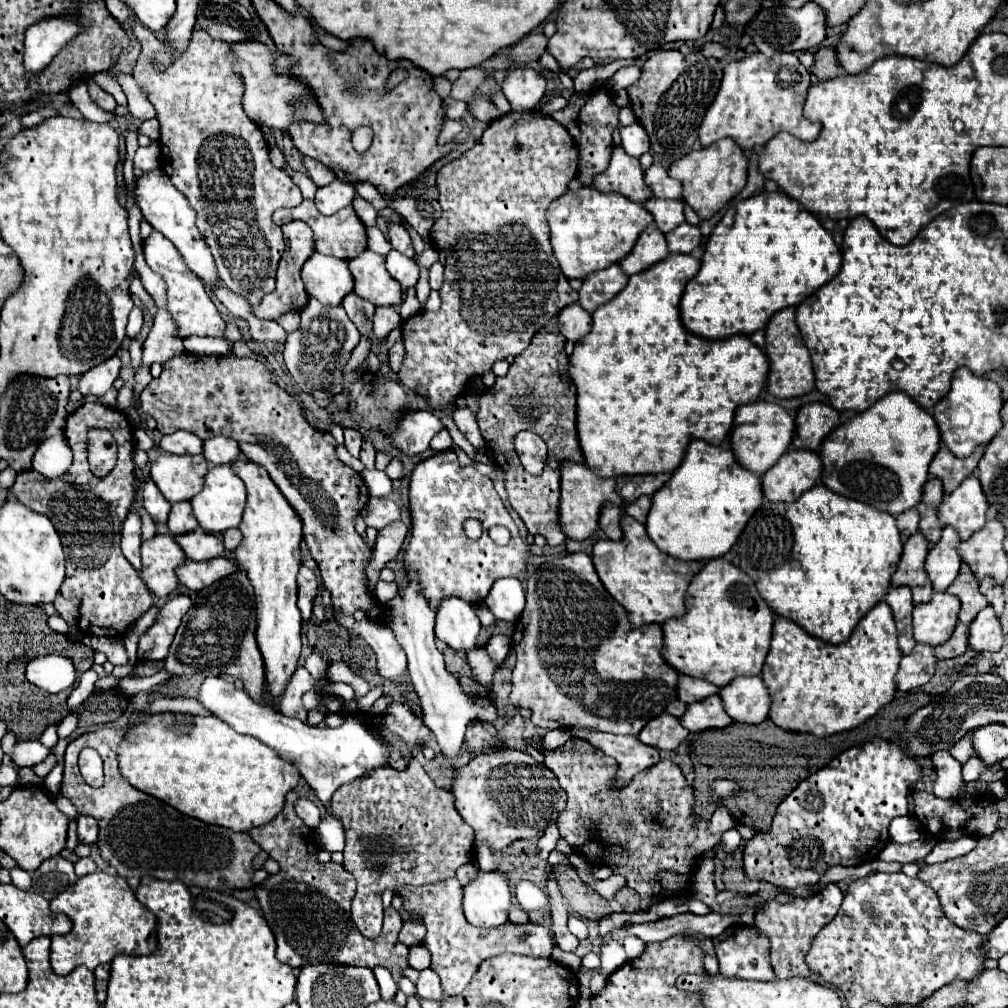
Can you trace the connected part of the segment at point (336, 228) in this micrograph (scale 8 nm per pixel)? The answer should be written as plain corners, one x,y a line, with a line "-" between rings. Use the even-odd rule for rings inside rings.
294,172
294,174
292,174
292,182
298,182
298,188
302,190
304,200
302,200
302,204
296,206
296,208
278,208
278,210
274,212
274,222
276,222
278,226
284,226
284,224
288,224
288,222
292,222
292,220
304,220
304,222
314,230
314,236
318,238
318,248
316,248
316,250
318,250
320,254
338,256
338,258
342,258
342,260
352,260
352,258
356,258
358,254
362,254
362,252
366,250
366,228
364,228
364,224
360,222
360,218
356,216
356,212
354,212
352,206
348,206
348,208
344,208
344,210
340,210
340,212
332,214
332,216
324,216
324,214
320,214
318,208
314,206
314,194
316,194
316,190
318,190
316,184
314,184
306,174
300,174
300,172

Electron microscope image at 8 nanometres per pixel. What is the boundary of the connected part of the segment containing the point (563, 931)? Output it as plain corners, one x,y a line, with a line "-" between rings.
558,906
554,912
552,912
552,926
550,926
552,934
554,934
554,940
556,940
556,946
566,950
566,952
574,952
576,946
578,946
578,938
574,934
570,934
568,926
566,926
566,914
562,910
562,906

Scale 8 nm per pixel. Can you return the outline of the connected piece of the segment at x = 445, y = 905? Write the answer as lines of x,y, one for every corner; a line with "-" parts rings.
448,878
438,884
422,886
422,888
402,888
398,892
404,898
406,910
420,914
422,922
426,924
426,938
424,946
432,954
432,966
436,974
442,980
442,990
446,996
460,994
472,980
472,976
478,972
478,966
492,956
498,954
520,954
530,958
550,958
550,952
554,948
552,934
548,928
536,926
536,924
522,924
516,926
512,922
494,928
494,930
482,930
474,928
466,922
462,912
462,886
456,878

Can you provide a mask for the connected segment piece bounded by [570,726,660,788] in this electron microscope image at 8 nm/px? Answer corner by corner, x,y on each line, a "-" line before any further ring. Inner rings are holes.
572,726
570,732
572,736
590,742
592,746
596,746
598,750
602,750
618,762
620,770
614,784
616,788
626,786
634,778
634,774
648,766
654,766
660,760
658,750
648,744
642,744
636,736
614,736
600,730
584,730
576,726

